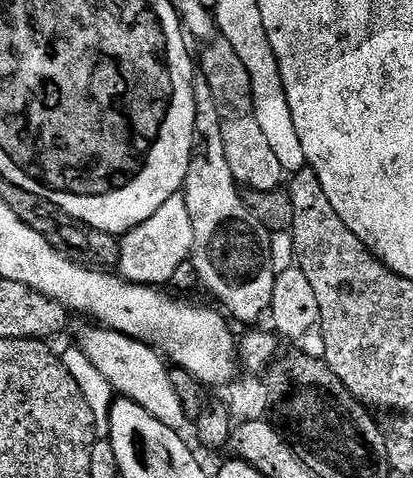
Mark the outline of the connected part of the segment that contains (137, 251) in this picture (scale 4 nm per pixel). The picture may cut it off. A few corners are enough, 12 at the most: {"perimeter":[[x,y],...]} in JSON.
{"perimeter":[[185,193],[120,238],[117,273],[165,287],[194,253]]}

